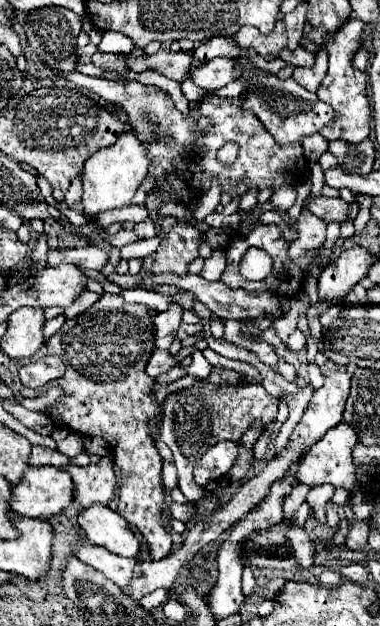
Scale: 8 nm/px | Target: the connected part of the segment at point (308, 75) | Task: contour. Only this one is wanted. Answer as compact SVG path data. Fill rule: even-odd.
M319 50L317 52L317 64L313 68L295 68L293 72L293 80L297 84L301 84L303 88L311 90L311 92L317 92L323 76L327 72L327 52L325 50Z

